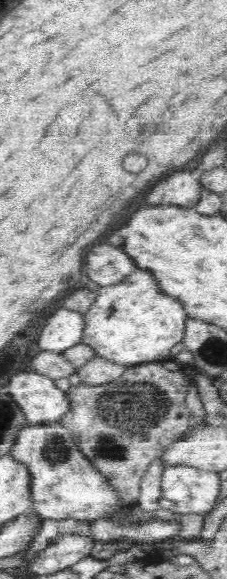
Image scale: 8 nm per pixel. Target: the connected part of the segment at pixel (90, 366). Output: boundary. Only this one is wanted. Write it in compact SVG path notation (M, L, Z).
M96 356L80 368L78 376L81 378L82 384L99 385L122 378L129 367L128 364Z

